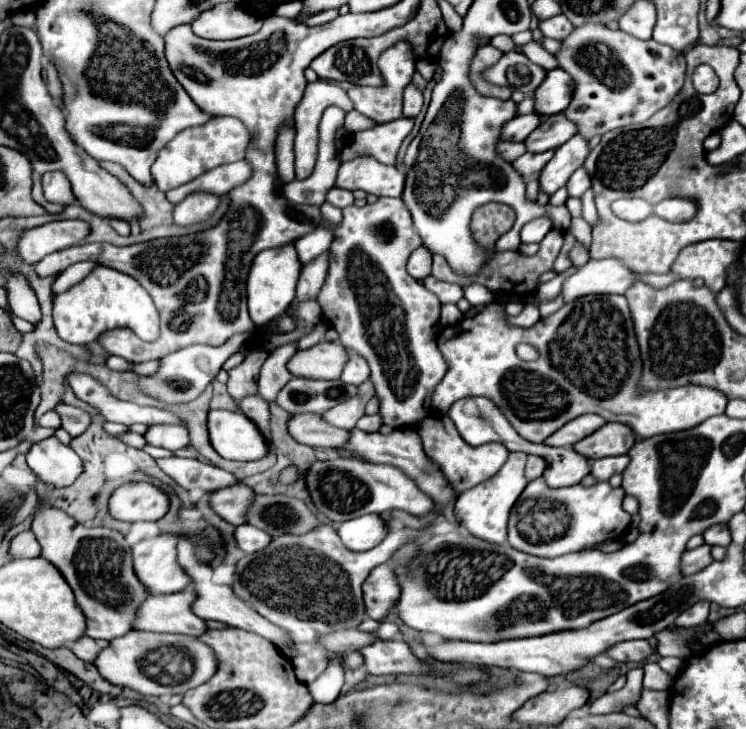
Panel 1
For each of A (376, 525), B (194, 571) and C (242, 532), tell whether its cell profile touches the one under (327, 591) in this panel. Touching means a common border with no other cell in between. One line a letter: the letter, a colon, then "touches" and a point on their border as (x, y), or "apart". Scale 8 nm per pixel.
A: touches (350, 549)
B: touches (261, 615)
C: touches (259, 550)

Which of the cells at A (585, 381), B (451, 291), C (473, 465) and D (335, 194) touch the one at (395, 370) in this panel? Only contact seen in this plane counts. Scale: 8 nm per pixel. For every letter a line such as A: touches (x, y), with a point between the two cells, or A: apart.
A: touches (444, 374)
B: touches (432, 292)
C: touches (421, 419)
D: touches (343, 188)

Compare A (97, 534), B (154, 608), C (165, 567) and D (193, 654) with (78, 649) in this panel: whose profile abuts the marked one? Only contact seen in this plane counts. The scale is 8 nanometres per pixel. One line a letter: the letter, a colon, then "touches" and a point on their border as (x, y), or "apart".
A: touches (96, 638)
B: apart
C: apart
D: touches (98, 652)

